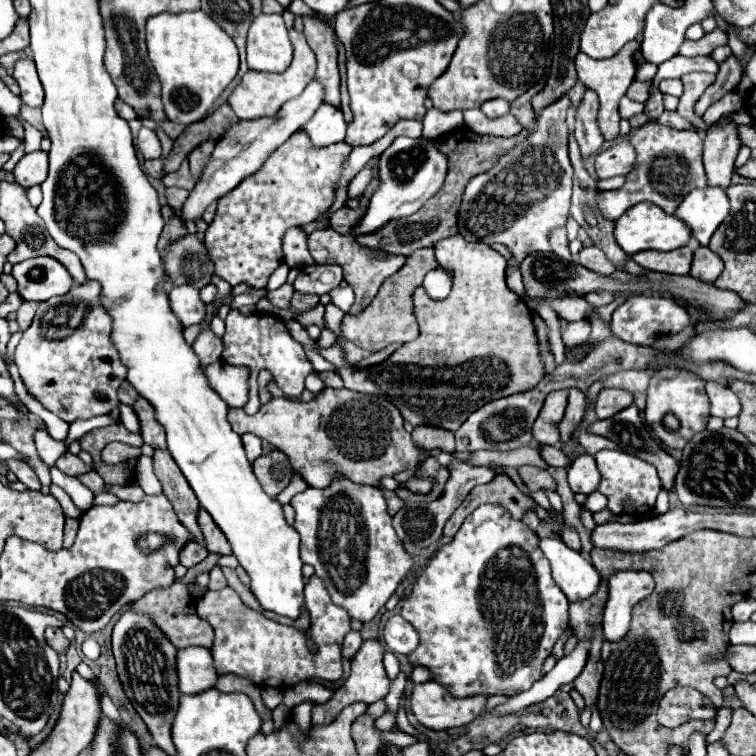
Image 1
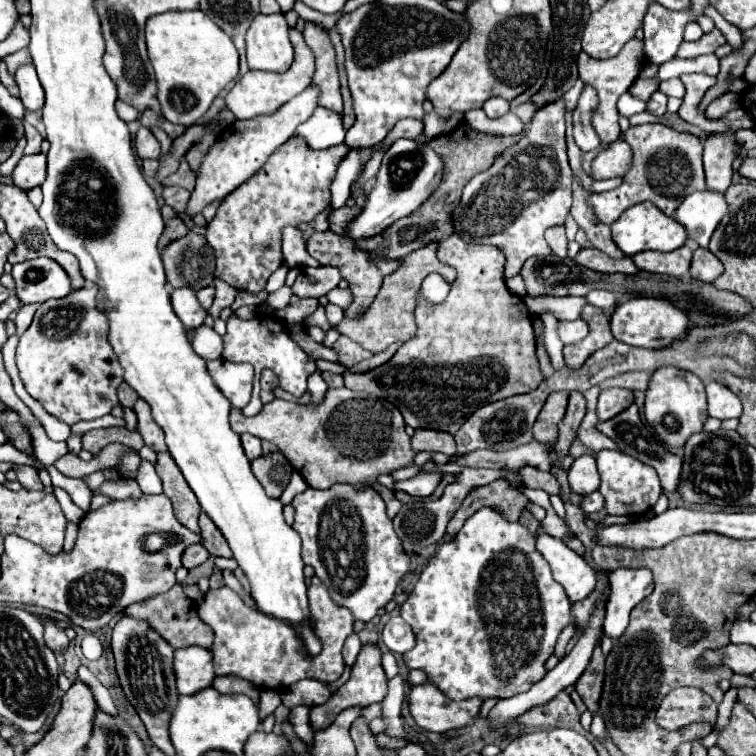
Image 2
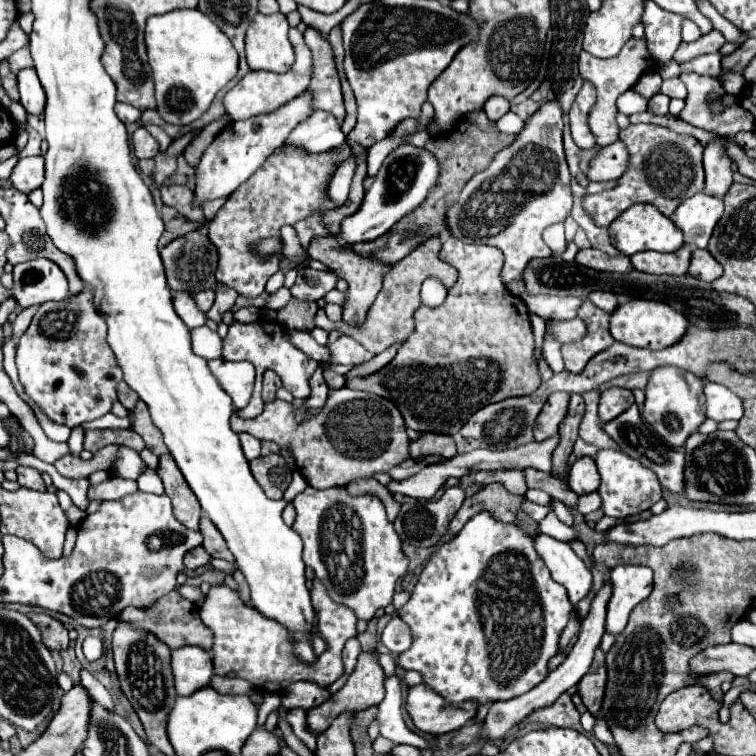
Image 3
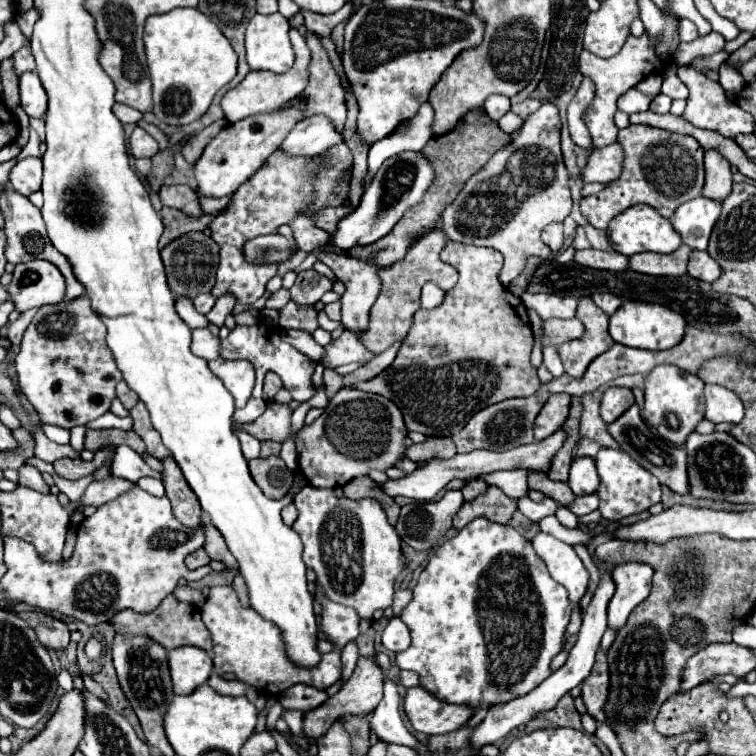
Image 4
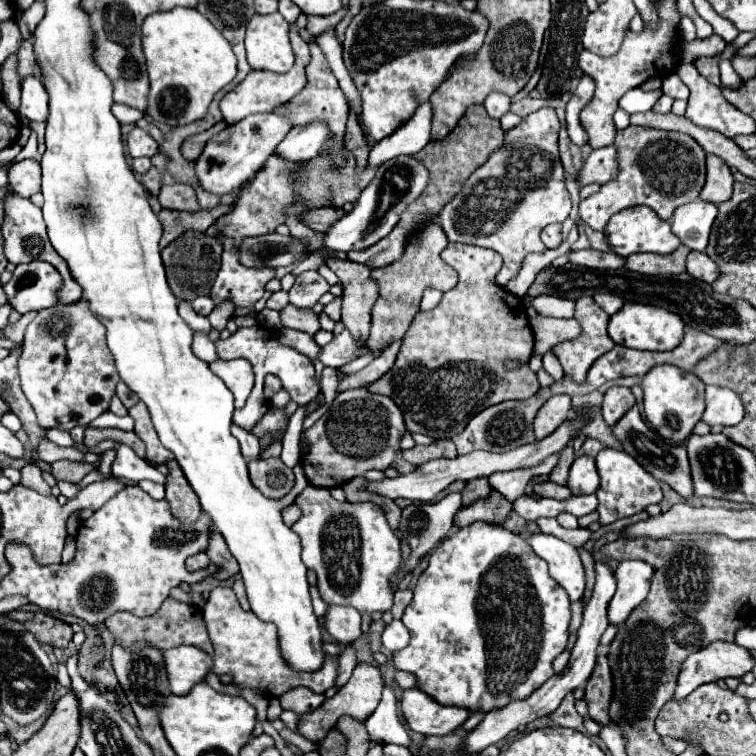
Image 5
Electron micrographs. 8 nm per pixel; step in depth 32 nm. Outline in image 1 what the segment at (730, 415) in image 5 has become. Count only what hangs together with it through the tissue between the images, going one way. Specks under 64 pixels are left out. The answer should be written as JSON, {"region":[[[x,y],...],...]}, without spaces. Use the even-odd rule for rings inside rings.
{"region":[[[710,380],[710,382],[706,382],[706,394],[710,398],[710,412],[712,412],[712,416],[720,416],[720,418],[738,416],[740,400],[726,384]]]}

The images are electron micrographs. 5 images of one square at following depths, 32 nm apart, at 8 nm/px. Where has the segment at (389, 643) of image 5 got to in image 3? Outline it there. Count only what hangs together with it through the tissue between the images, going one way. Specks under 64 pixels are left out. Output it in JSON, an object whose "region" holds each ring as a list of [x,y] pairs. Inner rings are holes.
{"region":[[[394,614],[390,618],[390,622],[386,624],[386,628],[384,628],[384,632],[382,632],[380,638],[382,638],[382,644],[392,654],[400,654],[400,652],[408,650],[410,644],[412,644],[412,632],[410,632],[408,624],[404,624],[398,614]]]}

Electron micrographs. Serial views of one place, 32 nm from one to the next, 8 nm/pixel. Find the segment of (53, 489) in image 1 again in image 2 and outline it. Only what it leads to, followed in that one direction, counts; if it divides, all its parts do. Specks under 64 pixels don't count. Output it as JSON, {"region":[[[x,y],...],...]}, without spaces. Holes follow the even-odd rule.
{"region":[[[54,487],[53,493],[56,496],[66,519],[70,522],[79,523],[80,520],[82,520],[82,518],[86,515],[86,512],[84,513],[84,511],[78,508],[72,502],[67,492],[62,490],[61,488]]]}

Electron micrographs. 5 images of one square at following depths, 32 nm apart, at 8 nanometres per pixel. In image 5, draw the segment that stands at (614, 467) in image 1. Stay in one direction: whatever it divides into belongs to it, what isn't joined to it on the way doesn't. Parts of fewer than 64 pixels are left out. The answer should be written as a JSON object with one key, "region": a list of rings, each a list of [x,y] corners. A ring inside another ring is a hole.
{"region":[[[602,448],[596,456],[596,466],[598,466],[598,474],[600,474],[600,488],[596,492],[598,496],[598,513],[599,523],[612,524],[620,518],[632,516],[642,512],[646,506],[650,504],[658,504],[662,500],[662,490],[660,490],[660,482],[646,472],[628,452],[624,450],[614,450],[614,448]]]}

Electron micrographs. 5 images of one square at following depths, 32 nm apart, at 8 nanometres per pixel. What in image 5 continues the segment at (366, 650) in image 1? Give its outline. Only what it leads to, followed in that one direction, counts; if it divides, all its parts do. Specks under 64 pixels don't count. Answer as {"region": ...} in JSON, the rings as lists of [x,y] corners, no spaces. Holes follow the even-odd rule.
{"region":[[[360,662],[354,668],[350,680],[344,684],[344,688],[340,688],[336,692],[336,696],[328,698],[320,708],[300,716],[300,734],[304,738],[312,740],[312,742],[320,742],[328,734],[328,730],[338,722],[340,716],[348,714],[348,716],[354,716],[358,720],[366,720],[376,710],[376,706],[378,706],[378,702],[382,698],[382,686],[384,686],[384,682],[382,682],[382,674],[380,674],[378,666],[368,664],[368,662]]]}

